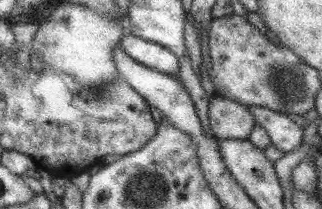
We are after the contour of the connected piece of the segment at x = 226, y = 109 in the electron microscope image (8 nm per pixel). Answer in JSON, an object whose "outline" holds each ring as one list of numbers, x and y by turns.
{"outline":[[218,96,209,102,208,122,213,136,223,139,247,139,256,123,246,107]]}

